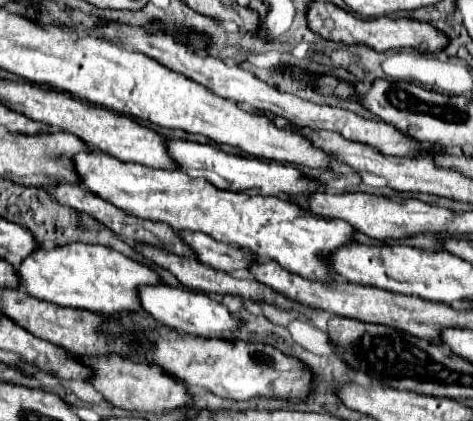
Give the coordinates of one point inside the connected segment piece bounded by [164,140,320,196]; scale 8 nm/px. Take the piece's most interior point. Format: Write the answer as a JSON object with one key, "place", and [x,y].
{"place":[228,171]}

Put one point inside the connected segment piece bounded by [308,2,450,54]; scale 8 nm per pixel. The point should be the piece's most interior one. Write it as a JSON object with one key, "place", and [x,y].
{"place":[381,34]}

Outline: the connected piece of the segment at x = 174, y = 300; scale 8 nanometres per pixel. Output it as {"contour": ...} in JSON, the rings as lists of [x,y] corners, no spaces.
{"contour":[[[148,284],[138,288],[140,304],[146,312],[150,312],[160,324],[166,324],[170,328],[178,328],[180,332],[192,334],[192,336],[210,336],[210,338],[228,338],[226,332],[234,332],[234,326],[240,326],[240,322],[228,312],[228,308],[212,298],[208,298],[202,292],[182,290],[168,284]]]}

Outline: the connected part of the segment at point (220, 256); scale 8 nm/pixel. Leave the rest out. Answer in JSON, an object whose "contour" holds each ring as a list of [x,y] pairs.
{"contour":[[[176,232],[186,246],[196,254],[196,258],[214,268],[214,270],[224,270],[224,272],[236,272],[236,270],[246,270],[246,264],[254,262],[254,256],[244,254],[240,248],[214,242],[210,236],[204,236],[202,232]]]}

